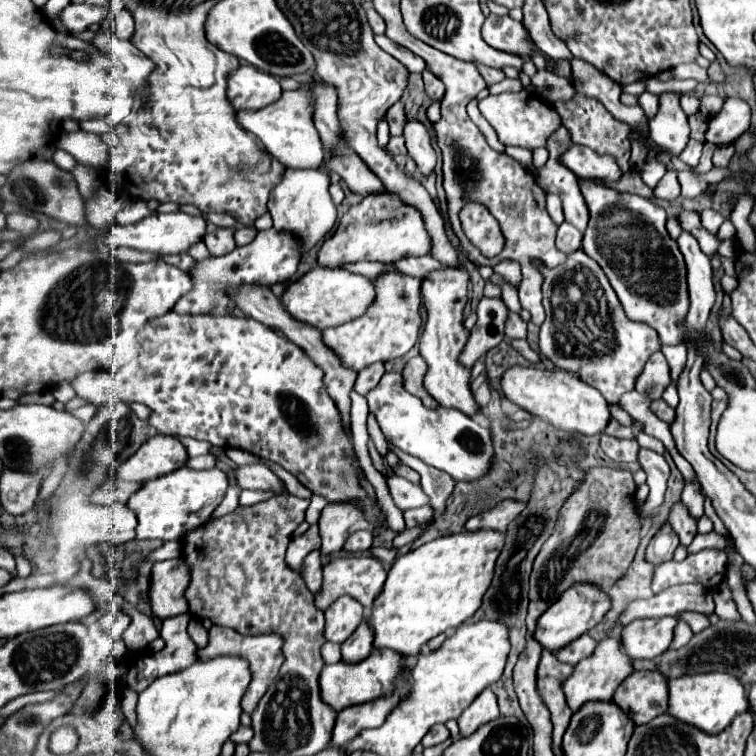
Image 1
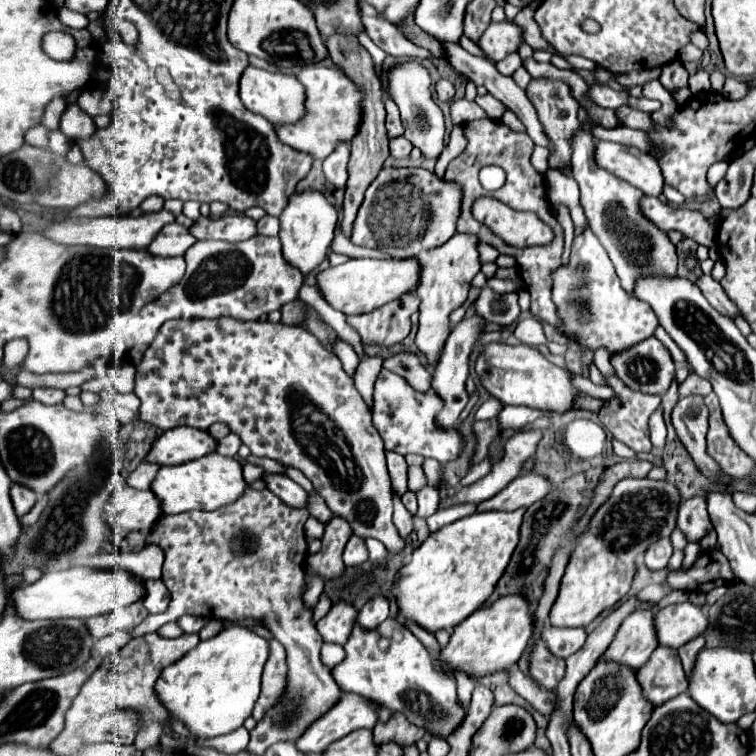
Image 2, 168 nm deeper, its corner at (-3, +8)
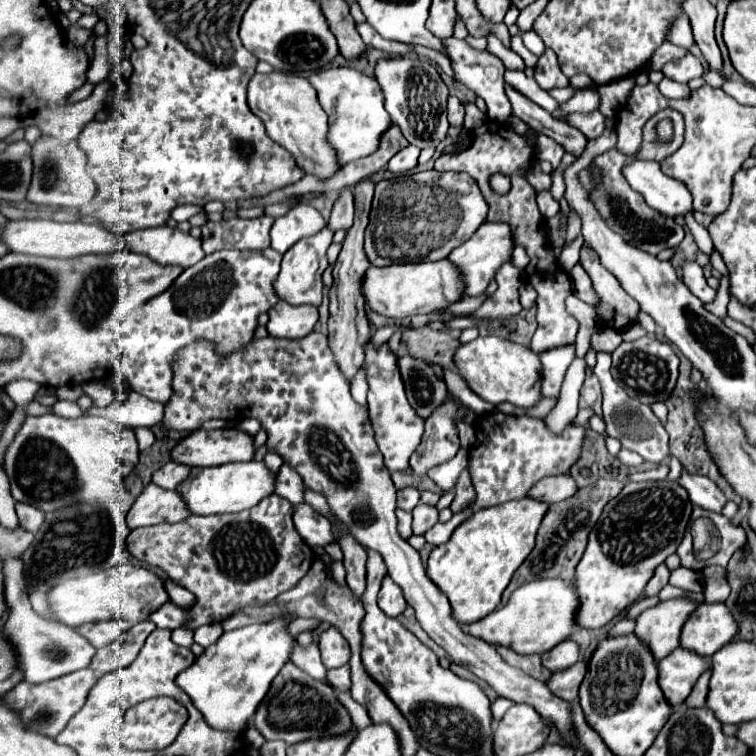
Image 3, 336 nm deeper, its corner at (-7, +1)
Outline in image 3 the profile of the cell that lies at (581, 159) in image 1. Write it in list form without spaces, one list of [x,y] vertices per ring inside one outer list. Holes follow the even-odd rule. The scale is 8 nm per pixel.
[[[635,159],[623,167],[623,177],[627,183],[643,195],[645,203],[667,217],[685,215],[693,211],[691,195],[681,181],[667,177],[657,161]]]

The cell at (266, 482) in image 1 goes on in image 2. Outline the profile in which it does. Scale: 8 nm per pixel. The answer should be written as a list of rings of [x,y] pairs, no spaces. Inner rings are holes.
[[[265,474],[267,488],[291,508],[307,508],[307,492],[285,474]]]

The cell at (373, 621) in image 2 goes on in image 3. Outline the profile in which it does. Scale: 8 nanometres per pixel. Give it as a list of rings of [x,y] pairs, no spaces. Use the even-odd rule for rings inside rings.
[[[385,577],[383,579],[383,585],[381,585],[381,591],[379,591],[379,607],[381,611],[387,615],[387,617],[397,617],[405,611],[407,607],[407,601],[403,597],[403,591],[401,587],[397,587],[393,583],[393,579]]]

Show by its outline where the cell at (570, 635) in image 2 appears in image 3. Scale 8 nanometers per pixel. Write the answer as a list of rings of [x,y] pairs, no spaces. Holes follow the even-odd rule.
[[[565,639],[557,647],[553,647],[553,651],[547,651],[545,655],[541,655],[541,661],[551,671],[567,669],[567,667],[575,665],[577,659],[579,659],[579,645],[571,639]]]

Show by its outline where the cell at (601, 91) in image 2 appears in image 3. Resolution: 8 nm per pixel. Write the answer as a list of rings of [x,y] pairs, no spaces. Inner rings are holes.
[[[577,91],[573,95],[573,99],[569,99],[567,103],[561,105],[561,111],[559,113],[553,113],[557,115],[557,119],[563,119],[561,113],[573,113],[573,111],[581,111],[581,113],[589,113],[589,111],[597,111],[601,105],[601,95],[597,91]]]

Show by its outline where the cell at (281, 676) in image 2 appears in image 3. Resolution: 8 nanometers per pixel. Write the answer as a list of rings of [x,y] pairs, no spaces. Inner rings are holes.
[[[291,661],[279,671],[269,687],[269,695],[261,701],[261,707],[255,715],[255,727],[261,731],[265,739],[281,739],[287,745],[311,739],[311,737],[325,737],[325,735],[339,735],[353,729],[351,717],[347,709],[337,701],[333,689],[305,671],[301,671]]]

